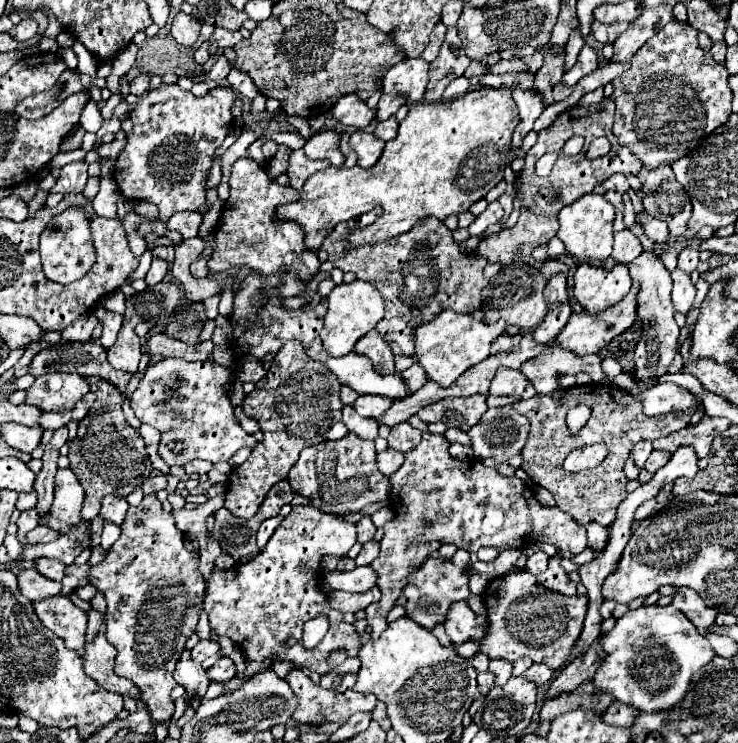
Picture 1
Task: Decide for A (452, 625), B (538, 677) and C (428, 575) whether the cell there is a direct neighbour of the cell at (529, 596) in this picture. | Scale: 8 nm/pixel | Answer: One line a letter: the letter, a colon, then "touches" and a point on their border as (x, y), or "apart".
A: touches (487, 630)
B: touches (545, 663)
C: touches (485, 605)

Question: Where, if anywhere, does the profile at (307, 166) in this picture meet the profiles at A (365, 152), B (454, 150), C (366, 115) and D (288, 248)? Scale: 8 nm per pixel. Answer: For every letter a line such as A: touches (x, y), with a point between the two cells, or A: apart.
A: apart
B: touches (314, 173)
C: apart
D: touches (294, 188)

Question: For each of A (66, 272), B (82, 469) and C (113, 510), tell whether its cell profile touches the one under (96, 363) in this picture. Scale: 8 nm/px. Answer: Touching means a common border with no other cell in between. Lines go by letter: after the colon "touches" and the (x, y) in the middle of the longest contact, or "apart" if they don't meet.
A: apart
B: touches (108, 381)
C: apart

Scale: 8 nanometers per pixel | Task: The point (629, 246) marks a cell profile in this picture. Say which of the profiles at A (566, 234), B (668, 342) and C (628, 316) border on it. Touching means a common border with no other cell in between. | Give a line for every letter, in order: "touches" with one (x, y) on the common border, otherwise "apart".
A: touches (612, 246)
B: touches (636, 258)
C: apart

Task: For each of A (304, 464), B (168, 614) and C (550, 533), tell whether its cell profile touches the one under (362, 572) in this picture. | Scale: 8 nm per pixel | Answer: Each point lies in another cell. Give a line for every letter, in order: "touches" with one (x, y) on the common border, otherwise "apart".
A: apart
B: apart
C: touches (374, 573)

